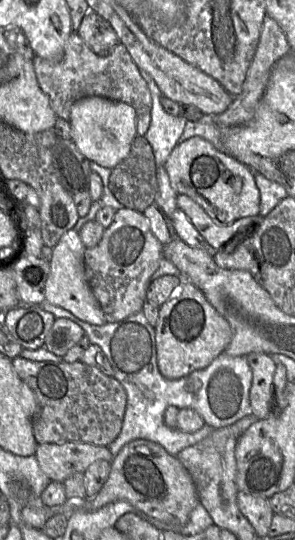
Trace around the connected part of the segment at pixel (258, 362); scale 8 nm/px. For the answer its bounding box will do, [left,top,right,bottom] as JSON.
[247,353,277,420]

